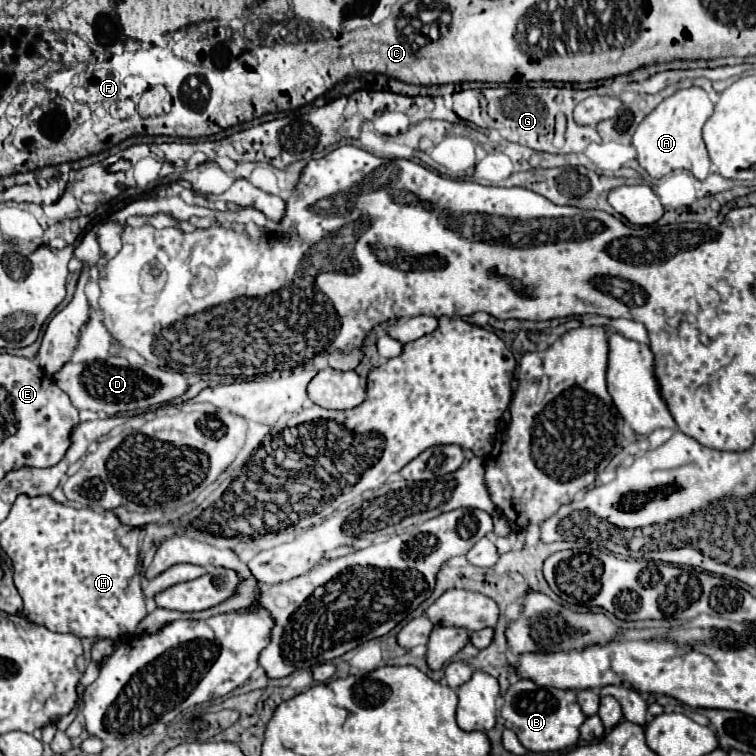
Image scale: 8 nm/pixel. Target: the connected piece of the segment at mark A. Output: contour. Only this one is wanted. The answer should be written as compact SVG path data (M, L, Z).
M701 88L679 90L673 96L665 98L635 130L633 146L637 150L639 166L651 178L663 178L673 170L689 170L695 178L705 180L711 172L711 162L701 138L701 128L711 118L715 104Z

